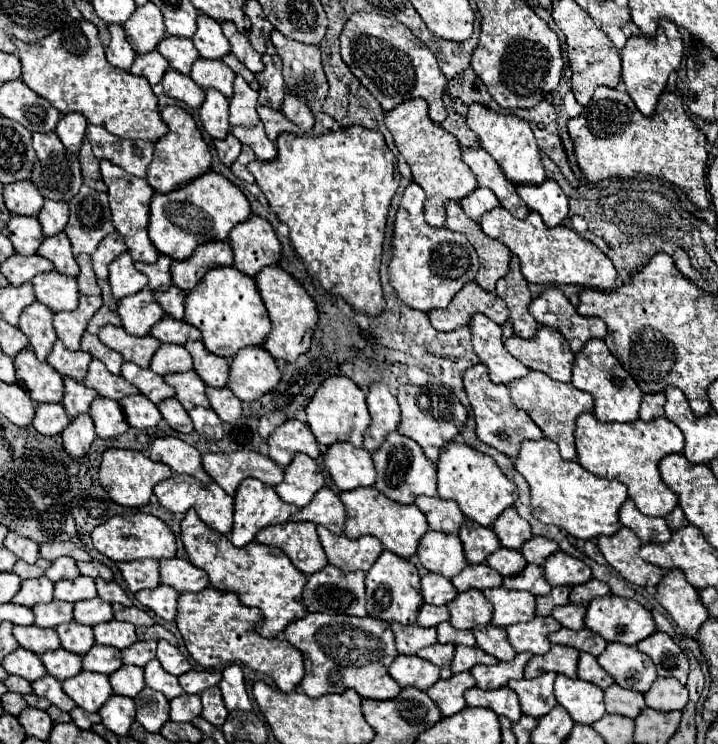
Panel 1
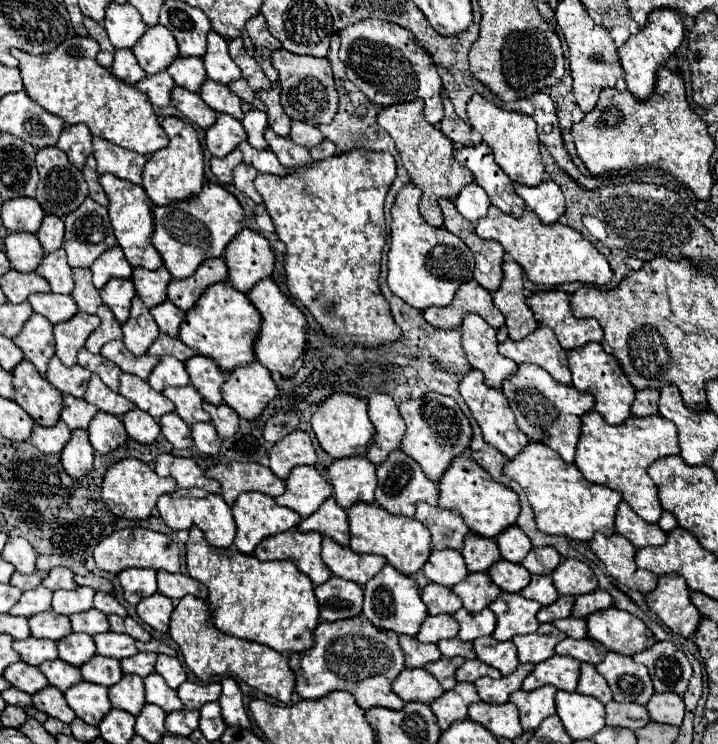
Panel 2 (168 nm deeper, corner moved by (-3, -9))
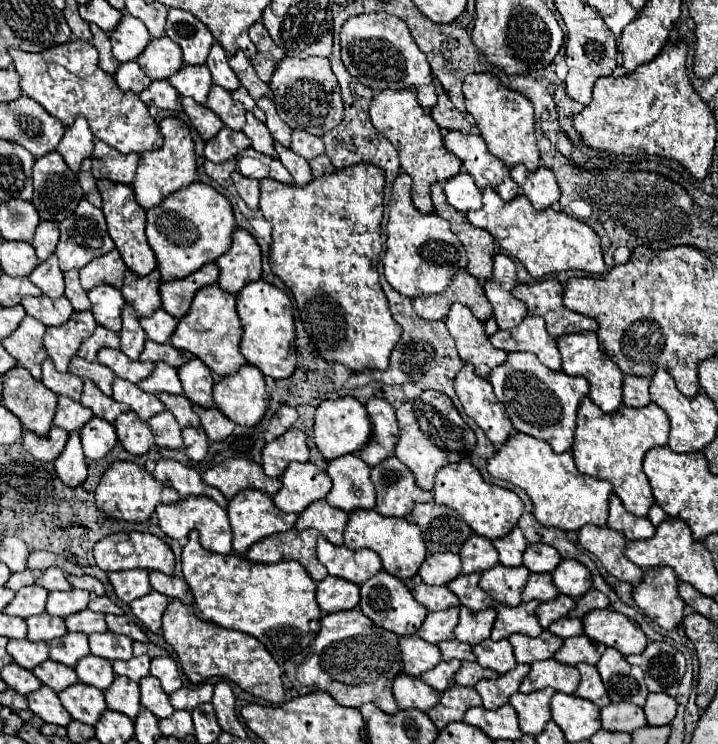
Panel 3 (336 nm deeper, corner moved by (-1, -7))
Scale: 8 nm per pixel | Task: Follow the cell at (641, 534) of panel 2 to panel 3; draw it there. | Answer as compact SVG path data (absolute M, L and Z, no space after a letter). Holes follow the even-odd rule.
M611 494L607 526L617 532L623 532L629 542L631 540L647 540L647 538L653 538L653 534L655 534L655 526L649 522L649 518L639 518L635 514L627 512L615 494Z

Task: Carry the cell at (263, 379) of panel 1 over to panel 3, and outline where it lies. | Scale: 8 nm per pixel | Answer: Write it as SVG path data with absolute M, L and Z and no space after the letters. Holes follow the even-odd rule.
M253 364L219 380L213 386L213 398L215 406L241 426L257 426L269 406L265 376Z

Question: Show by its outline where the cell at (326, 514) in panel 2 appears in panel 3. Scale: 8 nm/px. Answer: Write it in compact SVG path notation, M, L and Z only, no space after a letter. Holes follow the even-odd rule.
M317 500L311 506L305 508L305 512L299 516L295 528L297 530L307 530L307 528L315 528L319 530L329 542L341 546L343 544L343 532L347 526L349 514L339 510L339 508L331 508L325 500Z

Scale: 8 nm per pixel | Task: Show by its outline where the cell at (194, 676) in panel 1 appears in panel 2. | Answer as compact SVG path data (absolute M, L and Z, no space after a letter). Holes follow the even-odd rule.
M185 682L177 688L177 696L181 698L181 702L187 710L199 710L203 704L219 700L221 684L217 684L217 682L209 682L209 684Z

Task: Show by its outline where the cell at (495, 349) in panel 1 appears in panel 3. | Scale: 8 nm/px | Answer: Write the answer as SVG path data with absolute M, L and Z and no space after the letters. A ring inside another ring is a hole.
M463 304L451 306L445 324L455 338L461 360L473 364L475 372L481 378L487 378L493 368L501 366L507 360L507 352L491 346L489 336L485 334L485 326Z

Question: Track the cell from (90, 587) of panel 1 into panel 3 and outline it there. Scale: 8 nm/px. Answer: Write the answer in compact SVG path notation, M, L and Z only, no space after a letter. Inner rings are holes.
M69 590L69 592L49 592L47 612L53 616L67 618L73 612L81 612L87 608L89 592L87 590Z

